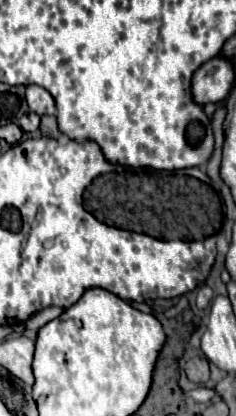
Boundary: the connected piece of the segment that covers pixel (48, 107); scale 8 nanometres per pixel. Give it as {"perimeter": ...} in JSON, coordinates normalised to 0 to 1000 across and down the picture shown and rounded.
{"perimeter":[[[119,204],[110,209],[110,243],[119,243],[119,257],[161,276],[229,276],[237,272],[237,248],[186,209]]]}

